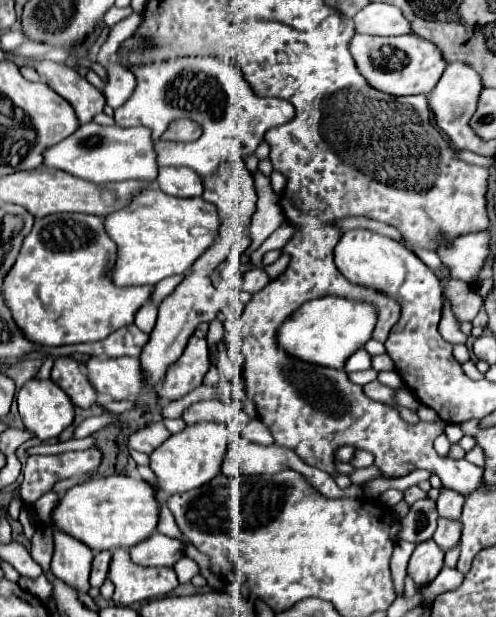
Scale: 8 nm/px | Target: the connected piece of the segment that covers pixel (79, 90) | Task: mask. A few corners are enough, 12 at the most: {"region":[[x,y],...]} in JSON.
{"region":[[38,63],[40,81],[64,97],[80,123],[104,111],[106,99],[74,69]]}

